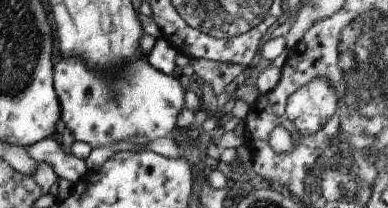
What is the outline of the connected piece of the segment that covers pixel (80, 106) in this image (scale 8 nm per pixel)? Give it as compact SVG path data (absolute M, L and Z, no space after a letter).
M79 58L61 60L55 66L54 88L59 99L64 126L71 130L75 141L90 144L93 148L110 146L133 137L146 137L151 142L159 138L171 137L171 134L178 129L177 118L185 105L186 90L179 83L178 76L163 74L143 60L137 60L135 64L127 64L121 76L103 76L99 72L87 70L87 66L83 66Z

